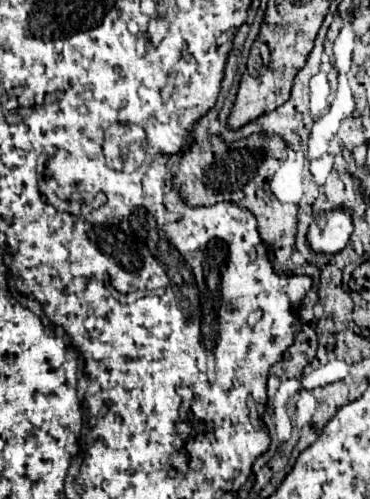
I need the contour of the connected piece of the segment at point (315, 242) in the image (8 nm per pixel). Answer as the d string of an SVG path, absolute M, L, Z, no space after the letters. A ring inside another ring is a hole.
M347 210L321 212L307 232L307 244L317 254L337 254L347 246L353 232L353 220Z

